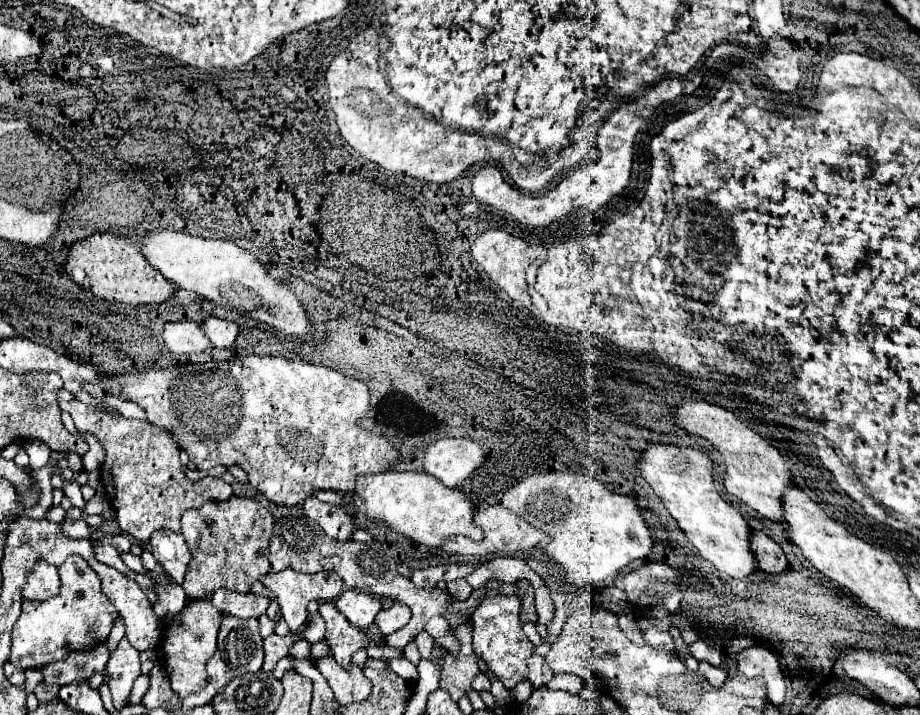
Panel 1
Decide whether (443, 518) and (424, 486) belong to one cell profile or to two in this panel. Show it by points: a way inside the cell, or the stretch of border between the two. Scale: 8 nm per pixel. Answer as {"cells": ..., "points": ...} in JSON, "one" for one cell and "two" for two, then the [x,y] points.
{"cells":"one","points":[[425,505]]}

